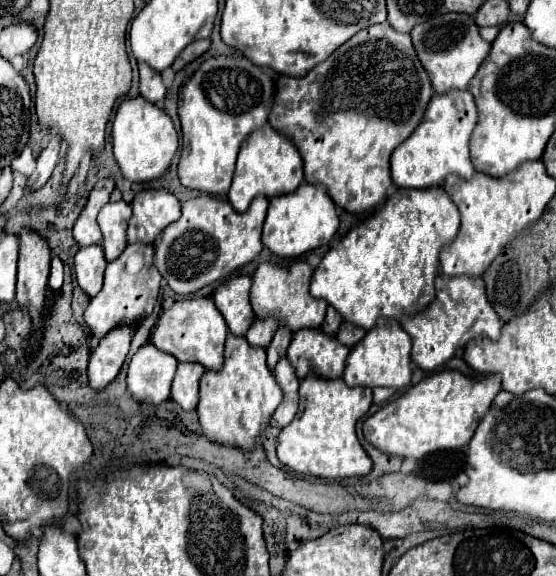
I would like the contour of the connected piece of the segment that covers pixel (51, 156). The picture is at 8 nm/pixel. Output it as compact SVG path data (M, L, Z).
M52 135L46 149L42 149L42 153L36 159L36 171L28 179L28 189L36 191L50 179L50 175L52 175L56 163L58 163L58 157L60 157L60 145L62 145L62 137Z

